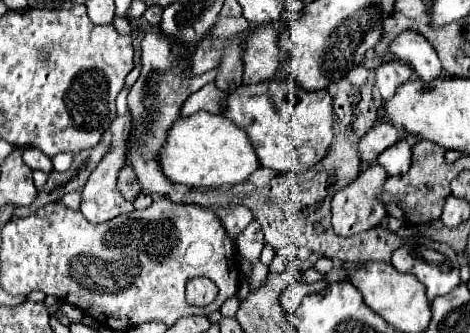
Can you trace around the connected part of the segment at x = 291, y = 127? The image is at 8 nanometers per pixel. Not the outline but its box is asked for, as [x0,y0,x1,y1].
[223,79,335,173]

